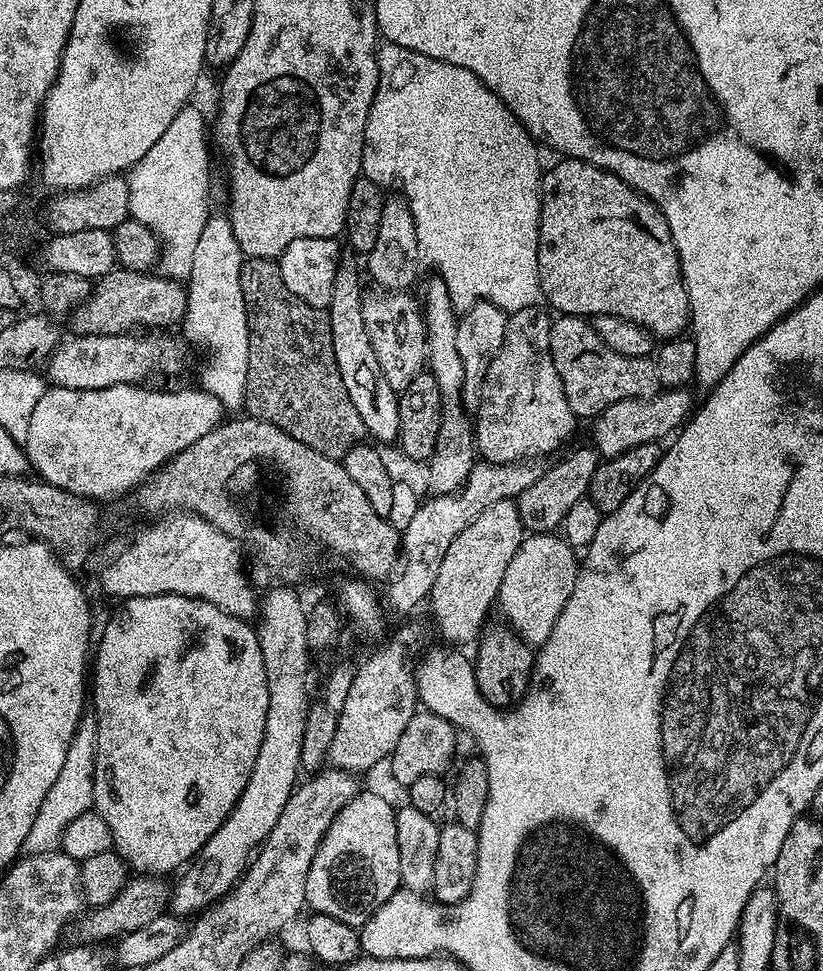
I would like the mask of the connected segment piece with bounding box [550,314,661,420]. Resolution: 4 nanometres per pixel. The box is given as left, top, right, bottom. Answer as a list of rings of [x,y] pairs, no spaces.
[[[559,315],[550,332],[551,356],[558,370],[563,392],[577,419],[590,420],[607,406],[626,400],[648,400],[661,391],[655,361],[651,357],[626,358],[610,350],[581,316]]]

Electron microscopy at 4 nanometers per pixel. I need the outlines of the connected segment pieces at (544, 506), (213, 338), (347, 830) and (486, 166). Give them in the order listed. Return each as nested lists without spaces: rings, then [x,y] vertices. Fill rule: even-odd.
[[[585,446],[585,448],[574,449],[569,456],[564,457],[557,464],[541,471],[534,486],[522,490],[522,494],[514,500],[520,520],[524,523],[525,533],[555,533],[563,525],[574,504],[587,497],[590,478],[594,478],[594,470],[598,470],[601,463],[600,453],[591,446]]]
[[[209,211],[206,226],[202,226],[202,234],[194,249],[194,262],[186,281],[188,309],[182,329],[208,355],[200,372],[199,387],[209,392],[232,414],[239,413],[244,407],[250,362],[248,311],[242,298],[240,277],[245,259],[243,250],[238,246],[238,238],[234,238],[234,226],[230,226],[227,211]]]
[[[361,791],[334,818],[314,854],[314,862],[310,862],[310,874],[306,874],[305,905],[313,913],[329,915],[359,930],[401,888],[396,808],[376,792]]]
[[[381,43],[376,49],[378,62],[378,86],[374,94],[374,102],[366,118],[364,131],[364,149],[360,171],[363,179],[379,184],[381,189],[388,187],[397,180],[400,183],[402,199],[408,205],[414,218],[414,226],[418,236],[418,246],[423,259],[436,267],[435,275],[446,284],[457,313],[463,314],[480,301],[488,301],[504,313],[521,312],[523,308],[534,308],[541,303],[540,275],[538,274],[538,242],[540,241],[540,185],[542,183],[542,167],[540,168],[540,152],[532,149],[532,144],[524,140],[524,132],[512,124],[512,116],[504,112],[502,102],[485,84],[470,70],[462,66],[454,66],[445,60],[435,60],[426,54],[418,54],[406,50],[397,44]]]

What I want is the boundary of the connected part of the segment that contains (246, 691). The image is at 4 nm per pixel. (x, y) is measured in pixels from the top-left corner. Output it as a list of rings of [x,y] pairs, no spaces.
[[[143,596],[142,598],[134,598],[133,600],[125,600],[119,605],[121,608],[113,614],[108,620],[108,625],[104,628],[104,633],[99,633],[98,643],[94,648],[94,663],[90,668],[90,704],[94,707],[94,715],[96,717],[97,742],[96,742],[96,765],[94,766],[94,792],[93,802],[94,810],[106,822],[110,828],[114,851],[123,858],[124,863],[128,865],[133,873],[143,874],[146,876],[167,877],[167,872],[183,869],[196,856],[204,843],[211,838],[211,835],[223,825],[223,822],[231,814],[232,808],[239,801],[240,795],[246,789],[250,780],[251,771],[254,770],[255,759],[258,758],[259,747],[262,746],[262,738],[264,727],[266,726],[267,712],[267,680],[269,678],[264,665],[264,648],[260,645],[260,637],[257,629],[253,627],[249,621],[239,620],[230,614],[226,614],[222,610],[218,610],[218,606],[214,606],[205,600],[195,600],[189,596]]]

